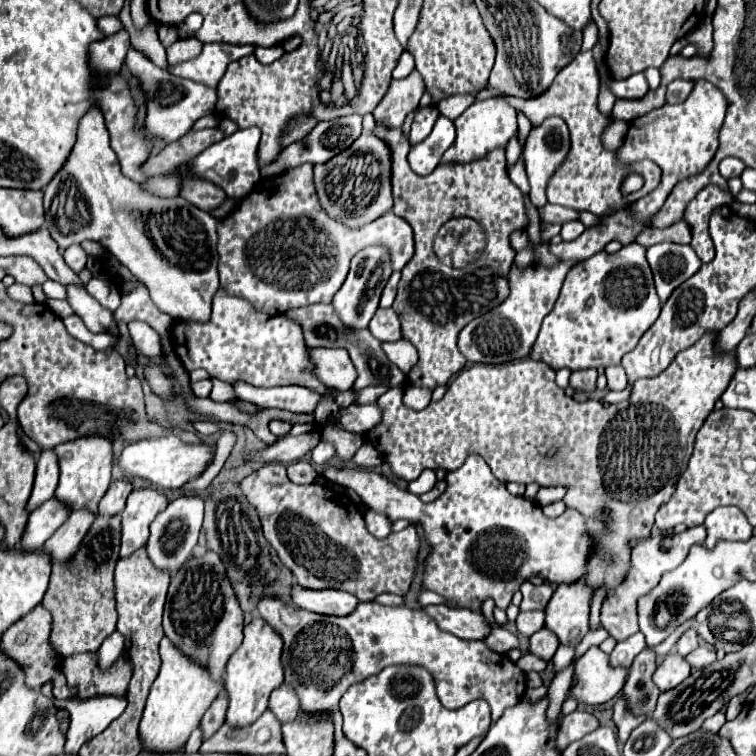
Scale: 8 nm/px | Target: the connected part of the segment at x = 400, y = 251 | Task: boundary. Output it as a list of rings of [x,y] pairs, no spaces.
[[[304,163],[298,169],[288,173],[280,173],[280,177],[266,177],[260,179],[250,195],[246,195],[240,205],[224,219],[218,239],[218,253],[220,253],[220,287],[236,297],[244,297],[252,303],[254,309],[278,315],[286,309],[296,309],[312,303],[330,303],[336,289],[344,283],[348,275],[350,259],[368,245],[384,245],[392,257],[392,269],[400,271],[408,259],[414,255],[414,241],[412,241],[412,227],[402,217],[396,217],[392,211],[384,213],[376,221],[360,227],[348,229],[342,223],[330,219],[316,199],[316,191],[312,185],[312,165]]]

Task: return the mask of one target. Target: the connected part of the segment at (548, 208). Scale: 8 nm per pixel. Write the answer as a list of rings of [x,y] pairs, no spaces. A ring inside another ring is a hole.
[[[544,205],[540,211],[540,219],[542,221],[550,221],[550,223],[566,223],[570,219],[578,219],[578,213],[574,209],[562,207],[562,205]]]

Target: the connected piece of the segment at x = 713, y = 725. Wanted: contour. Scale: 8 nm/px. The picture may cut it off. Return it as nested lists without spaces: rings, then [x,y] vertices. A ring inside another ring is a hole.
[[[722,709],[718,713],[714,713],[710,719],[706,719],[706,721],[702,723],[702,729],[710,731],[710,733],[718,733],[718,731],[720,731],[720,727],[722,727],[725,722],[725,711]]]

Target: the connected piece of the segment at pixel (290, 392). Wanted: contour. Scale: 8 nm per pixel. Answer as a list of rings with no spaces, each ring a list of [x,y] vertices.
[[[236,381],[232,385],[236,397],[256,403],[260,407],[278,407],[293,413],[312,414],[321,400],[321,396],[302,385],[294,387],[272,387],[272,389],[256,389],[254,385],[244,385],[244,381]]]

